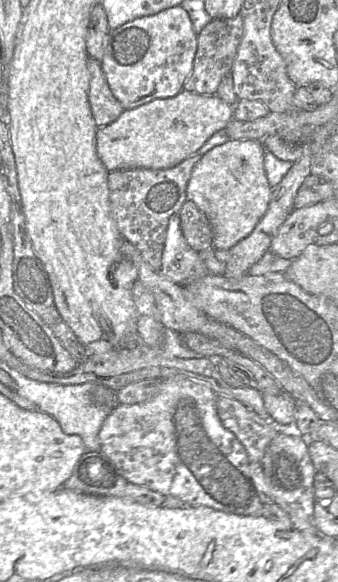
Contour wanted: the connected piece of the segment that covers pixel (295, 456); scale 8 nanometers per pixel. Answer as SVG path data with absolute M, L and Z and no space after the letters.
M278 432L267 447L261 465L275 504L288 514L293 528L302 533L319 533L314 521L316 498L313 483L316 469L309 455L307 438Z

